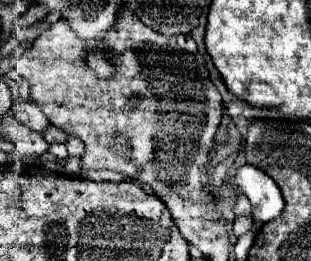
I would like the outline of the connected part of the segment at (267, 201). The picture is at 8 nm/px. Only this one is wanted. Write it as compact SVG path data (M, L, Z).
M244 165L234 177L234 185L250 199L256 227L276 219L284 209L284 199L278 185L260 169Z

